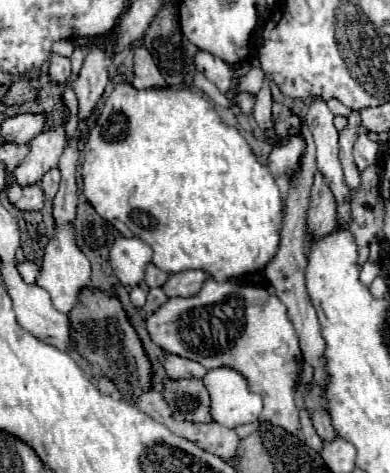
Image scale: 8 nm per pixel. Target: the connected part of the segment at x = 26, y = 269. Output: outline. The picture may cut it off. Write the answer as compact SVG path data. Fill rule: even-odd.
M31 260L17 262L17 270L19 270L21 278L25 280L25 284L35 284L37 276L41 274L41 266L37 262L31 262Z

